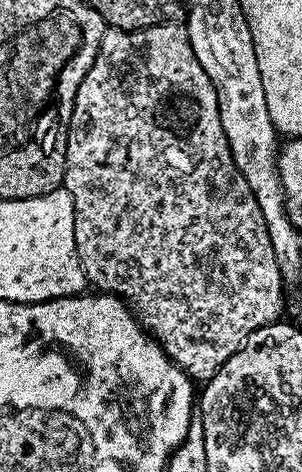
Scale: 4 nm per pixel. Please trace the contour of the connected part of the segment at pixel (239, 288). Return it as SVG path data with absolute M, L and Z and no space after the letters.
M183 22L159 23L153 27L143 27L137 31L118 31L115 29L105 30L100 48L96 54L96 60L92 68L86 73L86 77L82 81L82 85L76 94L74 101L74 109L72 110L72 120L68 126L68 152L66 153L66 169L64 170L64 188L70 193L70 197L74 201L74 209L76 210L76 224L74 225L74 241L78 249L78 261L84 270L84 278L89 284L92 283L97 292L105 295L116 295L123 303L128 304L128 310L131 311L137 323L160 344L168 358L188 374L189 379L193 381L207 381L214 377L214 373L226 361L230 361L230 357L234 357L234 353L238 353L243 347L246 337L250 337L250 333L254 333L258 329L262 329L266 325L277 322L281 318L280 315L284 311L284 287L286 281L280 276L278 269L278 261L274 257L274 245L270 245L270 233L264 224L262 217L262 209L258 209L258 201L254 201L254 193L250 193L250 185L246 185L246 177L242 177L242 173L238 173L238 169L234 165L234 157L230 153L230 145L226 141L226 133L222 131L222 121L218 113L218 93L214 89L214 85L210 81L210 77L206 77L206 69L202 69L202 65L198 65L198 61L194 57L194 49L192 42L188 36L188 28Z

